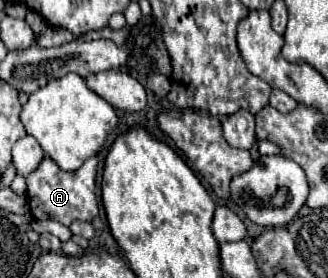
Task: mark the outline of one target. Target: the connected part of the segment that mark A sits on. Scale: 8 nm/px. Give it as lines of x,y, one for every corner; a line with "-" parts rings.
45,157
39,167
27,177
27,197
29,209
35,219
53,219
63,225
71,225
75,219
93,221
97,217
99,205
95,197
95,177
97,177
97,157
87,159
77,171
61,171
51,157

